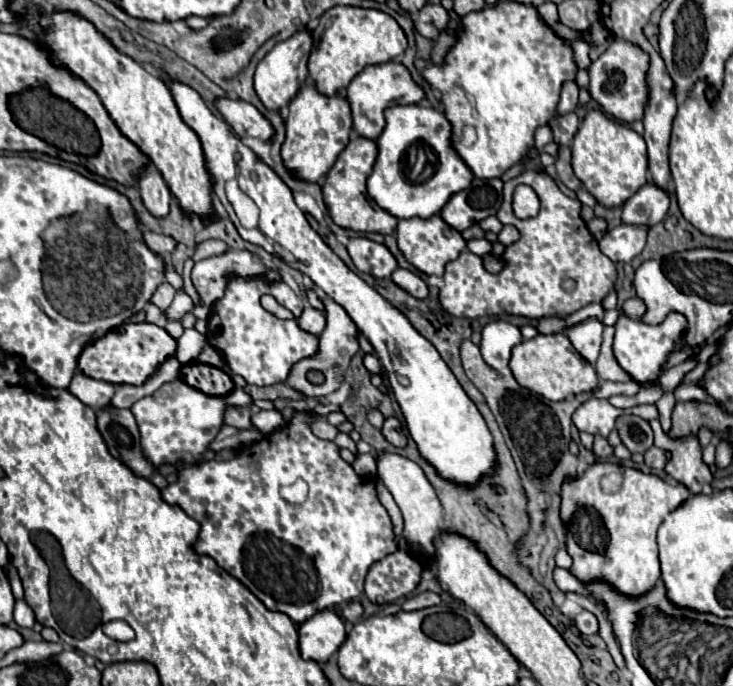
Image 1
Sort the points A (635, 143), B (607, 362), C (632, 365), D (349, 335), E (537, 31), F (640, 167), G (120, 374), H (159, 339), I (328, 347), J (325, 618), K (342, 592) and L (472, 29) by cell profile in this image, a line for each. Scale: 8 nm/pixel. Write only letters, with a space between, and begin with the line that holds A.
A F
B
C
D I
E L
G H
J
K

